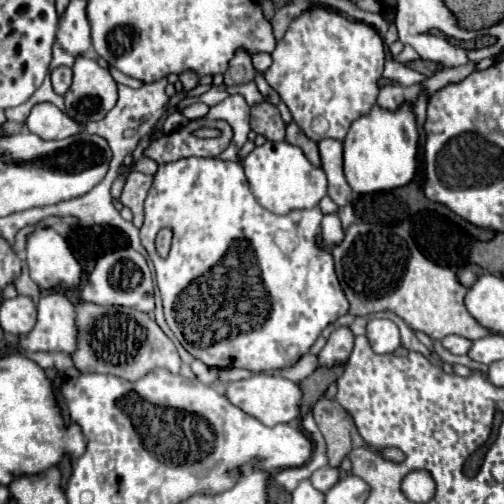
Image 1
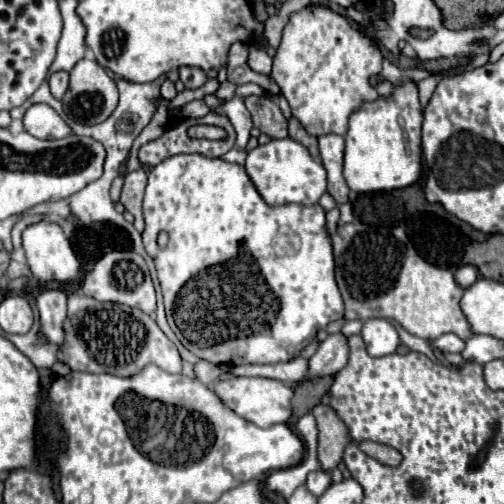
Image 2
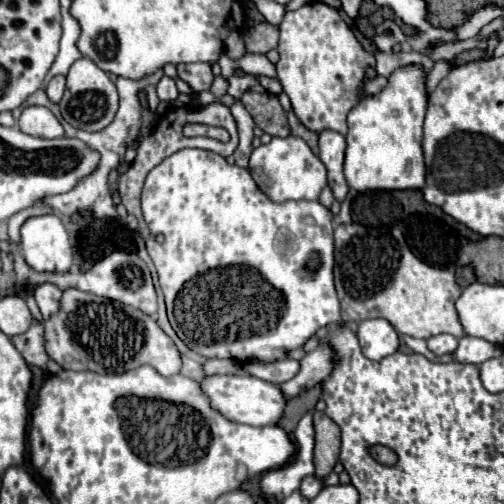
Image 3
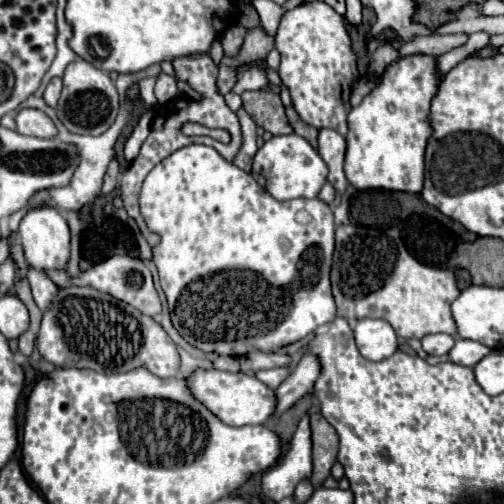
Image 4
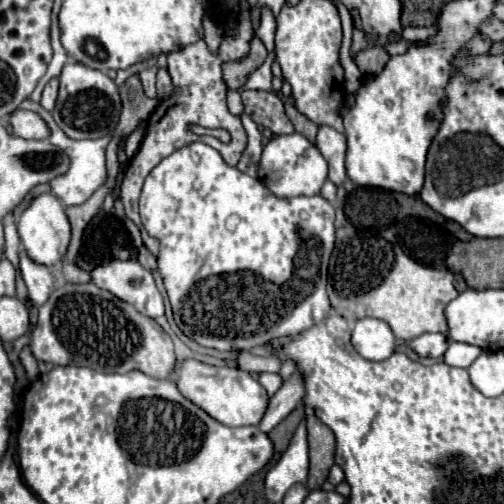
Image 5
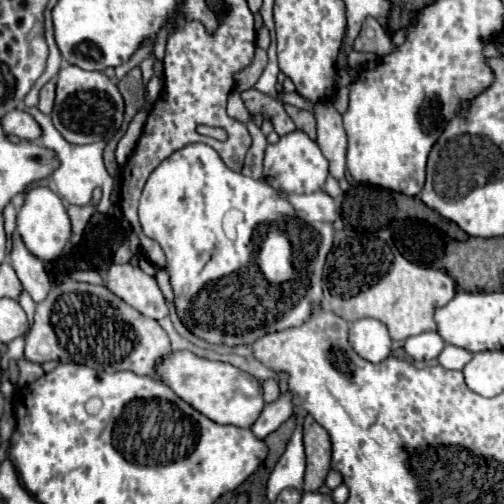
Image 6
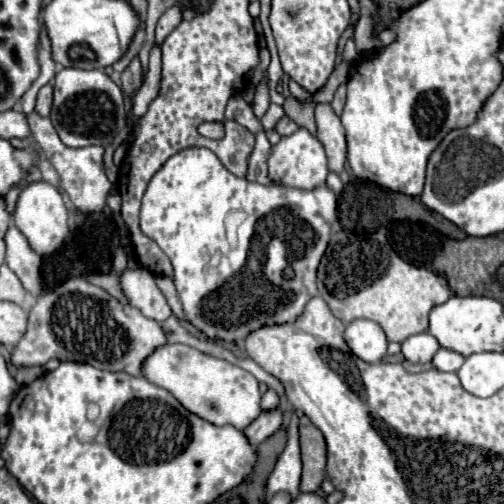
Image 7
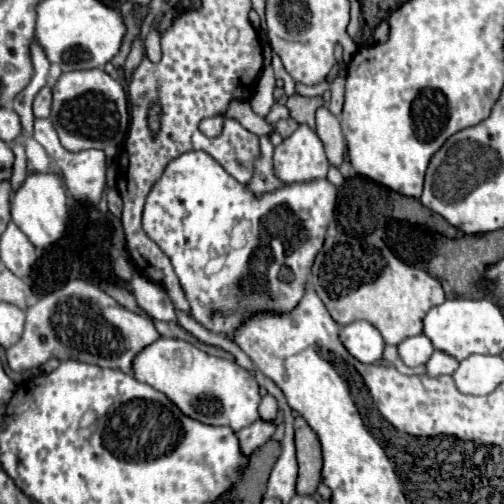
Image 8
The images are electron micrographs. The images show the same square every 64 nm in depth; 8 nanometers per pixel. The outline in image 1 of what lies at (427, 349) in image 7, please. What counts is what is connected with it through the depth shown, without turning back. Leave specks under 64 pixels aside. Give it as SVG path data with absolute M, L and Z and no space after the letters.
M446 336L442 344L452 352L452 354L468 354L468 348L472 348L472 340L464 336Z

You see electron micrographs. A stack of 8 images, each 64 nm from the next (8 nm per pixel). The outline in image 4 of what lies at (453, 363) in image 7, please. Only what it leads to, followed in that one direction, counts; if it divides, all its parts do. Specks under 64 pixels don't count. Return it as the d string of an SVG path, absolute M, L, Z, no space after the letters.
M456 338L456 344L450 350L448 358L454 364L476 366L484 356L488 356L488 352L492 352L492 348L488 348L484 344L476 344L476 340L460 340L460 338Z

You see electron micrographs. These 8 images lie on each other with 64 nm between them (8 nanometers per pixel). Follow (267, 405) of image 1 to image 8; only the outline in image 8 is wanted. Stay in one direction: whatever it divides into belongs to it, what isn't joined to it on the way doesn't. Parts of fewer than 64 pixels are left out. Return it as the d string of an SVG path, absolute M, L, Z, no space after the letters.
M160 338L134 360L134 378L164 392L186 416L210 426L230 426L238 432L256 422L260 392L258 382L234 360L210 356L186 340Z

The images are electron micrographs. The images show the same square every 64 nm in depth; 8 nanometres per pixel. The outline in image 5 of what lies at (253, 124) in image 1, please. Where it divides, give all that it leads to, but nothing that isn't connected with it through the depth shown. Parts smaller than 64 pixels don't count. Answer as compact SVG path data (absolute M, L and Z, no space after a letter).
M244 90L242 102L246 114L260 126L272 130L272 134L292 134L294 126L284 114L284 102L276 92Z

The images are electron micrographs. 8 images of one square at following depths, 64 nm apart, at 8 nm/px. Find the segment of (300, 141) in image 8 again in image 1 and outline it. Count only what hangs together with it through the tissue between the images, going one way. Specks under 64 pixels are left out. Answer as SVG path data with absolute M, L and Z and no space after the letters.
M266 142L242 160L248 184L256 200L274 214L288 214L298 208L314 208L326 196L326 174L308 162L298 146L286 142Z

